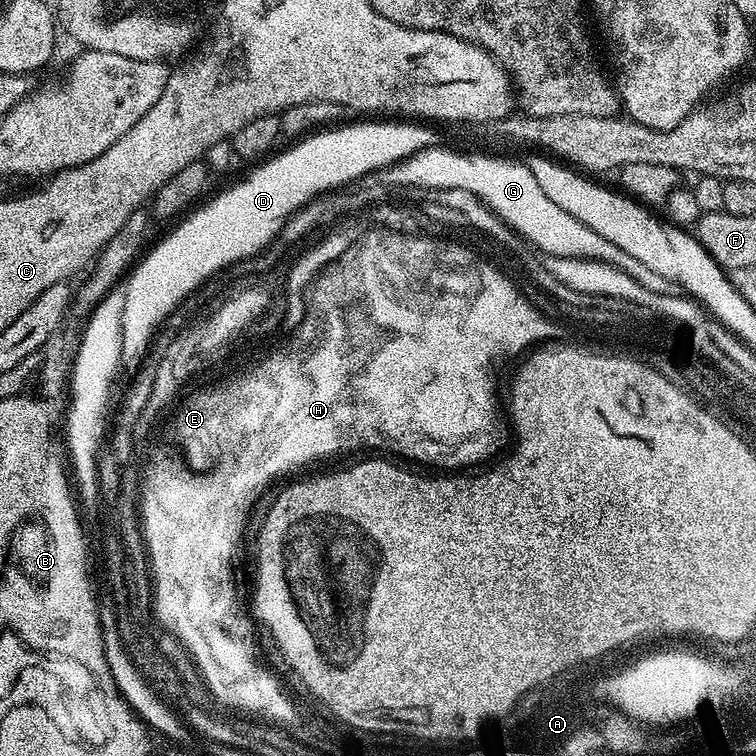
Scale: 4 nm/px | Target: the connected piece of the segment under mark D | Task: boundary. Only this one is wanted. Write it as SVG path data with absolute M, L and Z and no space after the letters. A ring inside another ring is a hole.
M396 123L400 124L352 124L349 128L336 126L331 130L320 130L293 143L296 145L286 149L281 156L273 155L265 159L256 166L261 168L254 169L241 184L226 189L205 208L197 207L197 212L189 220L181 219L181 224L157 248L149 247L143 259L131 269L136 274L135 280L182 280L182 292L190 290L195 293L202 283L223 273L229 265L263 252L279 235L288 208L296 208L308 192L316 192L316 188L324 188L324 184L336 184L336 180L348 180L348 176L356 176L356 172L372 168L372 164L384 164L384 160L393 163L396 156L421 152L424 148L434 148L441 143L439 134L431 132L428 129L431 127L423 123Z

